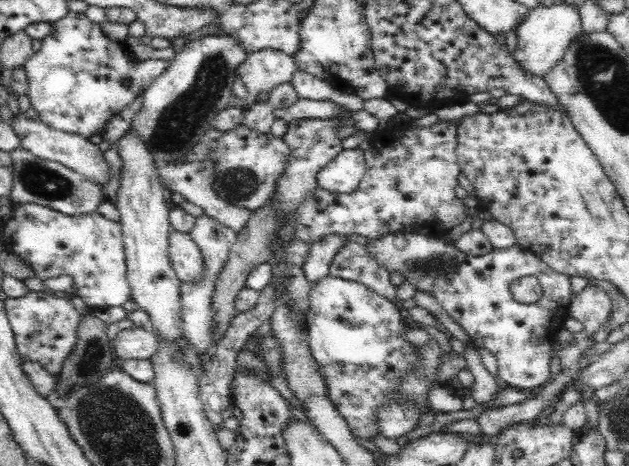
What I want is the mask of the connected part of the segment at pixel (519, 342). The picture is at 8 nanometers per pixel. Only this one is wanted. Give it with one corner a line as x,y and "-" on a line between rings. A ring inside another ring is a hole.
386,233
376,239
366,239
359,235
340,237
339,235
326,235
310,246
310,253
302,265
306,279
310,284
328,277
330,263
334,259
338,248
346,242
354,241
366,246
366,250
382,264
390,273
398,272
404,275
404,282
414,285
416,291
424,291
434,295
444,311
454,319
460,327
472,338
475,344
488,349
498,364
497,375
508,387
528,392
533,387
544,385
552,379
549,370
551,346
558,333
564,328
564,322
569,318
569,305
571,302
570,280
568,275
556,273
549,265
543,263
532,252
524,250
520,244
508,249
493,248
490,253
482,256
466,255
453,243
448,243
444,238
418,235
417,233
-
526,275
536,275
542,287
543,294
535,303
520,303
512,297
509,290
510,283

